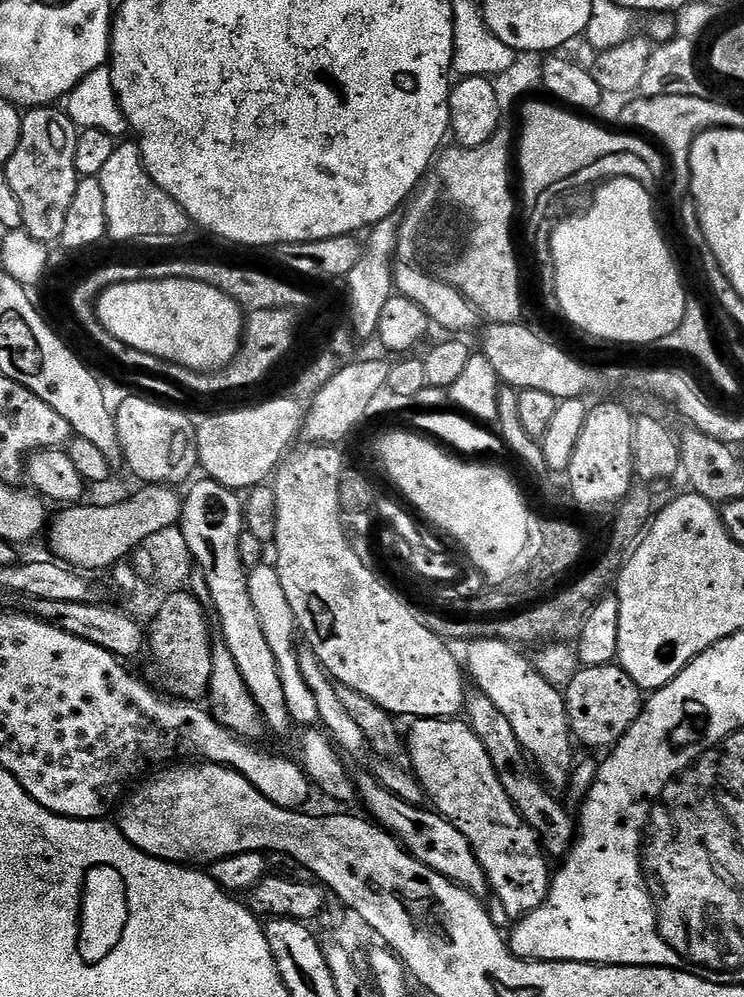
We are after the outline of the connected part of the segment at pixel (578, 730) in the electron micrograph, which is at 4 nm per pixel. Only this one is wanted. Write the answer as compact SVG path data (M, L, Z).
M616 662L606 666L581 667L563 689L562 695L568 711L568 727L575 743L585 744L588 748L611 749L615 746L640 716L642 707L641 688Z

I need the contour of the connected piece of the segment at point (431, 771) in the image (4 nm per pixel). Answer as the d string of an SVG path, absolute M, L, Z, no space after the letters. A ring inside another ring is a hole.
M416 718L411 721L412 729L406 732L406 752L408 748L408 760L411 771L414 773L417 780L420 781L420 787L424 789L425 797L430 801L431 807L440 815L453 824L458 830L462 830L462 834L466 834L466 838L470 842L470 846L474 850L474 854L478 858L478 862L482 866L482 870L488 879L488 887L491 895L496 895L496 900L505 908L506 911L512 915L512 918L519 918L525 916L527 912L534 911L538 905L548 897L548 890L550 887L550 868L548 872L549 857L544 851L544 847L540 845L540 837L537 836L535 830L520 817L520 812L512 805L512 799L506 794L504 783L500 781L500 776L496 772L493 753L488 752L486 745L480 741L480 736L468 724L463 724L463 719L460 718L441 718L438 720L425 720L423 718Z

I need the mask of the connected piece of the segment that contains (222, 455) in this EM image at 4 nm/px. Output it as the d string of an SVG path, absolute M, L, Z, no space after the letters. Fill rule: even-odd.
M284 396L260 410L228 412L206 419L196 428L196 457L201 471L235 492L263 485L285 459L294 438L303 431L305 413L301 401Z

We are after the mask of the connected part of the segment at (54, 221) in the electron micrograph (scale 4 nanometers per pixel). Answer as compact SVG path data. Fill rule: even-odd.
M56 106L30 108L20 121L18 150L3 165L2 171L22 206L23 231L30 238L49 246L59 241L66 214L70 214L70 202L74 202L77 175L74 166L74 150L78 129L63 110Z

